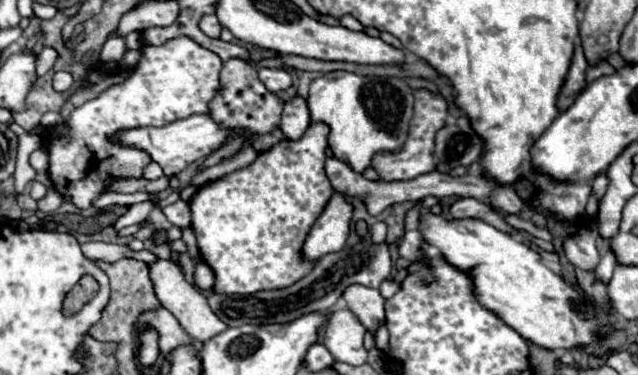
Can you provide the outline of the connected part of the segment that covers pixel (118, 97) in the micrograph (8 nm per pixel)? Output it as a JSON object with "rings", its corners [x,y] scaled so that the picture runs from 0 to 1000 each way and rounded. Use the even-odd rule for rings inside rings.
{"rings":[[[290,93],[265,104],[249,125],[227,115],[221,125],[221,157],[212,168],[202,205],[190,221],[177,221],[149,264],[133,269],[111,296],[105,323],[64,360],[77,424],[74,461],[96,531],[121,557],[139,557],[180,483],[221,477],[237,419],[224,397],[177,376],[183,349],[259,339],[306,301],[328,301],[328,275],[346,237],[346,173],[346,157],[334,136]]]}

